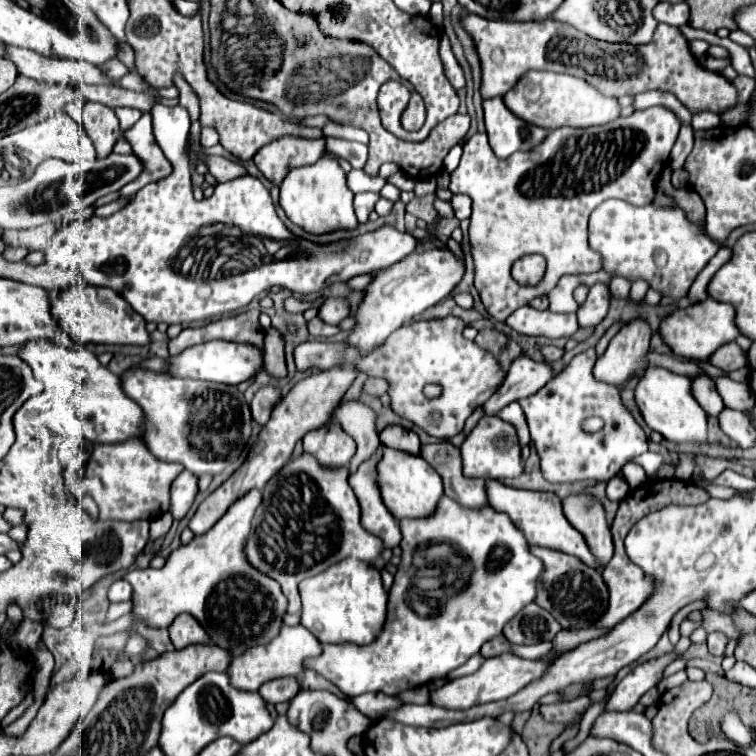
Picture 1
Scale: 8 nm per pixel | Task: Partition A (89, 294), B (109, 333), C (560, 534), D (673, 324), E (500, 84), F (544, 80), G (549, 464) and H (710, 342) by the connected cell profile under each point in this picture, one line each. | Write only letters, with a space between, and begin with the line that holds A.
A B
C
D H
E
F
G

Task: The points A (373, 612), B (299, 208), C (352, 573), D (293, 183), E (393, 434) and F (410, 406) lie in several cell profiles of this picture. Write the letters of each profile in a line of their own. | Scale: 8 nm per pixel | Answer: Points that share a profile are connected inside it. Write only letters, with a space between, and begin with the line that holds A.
A C
B D
E
F

